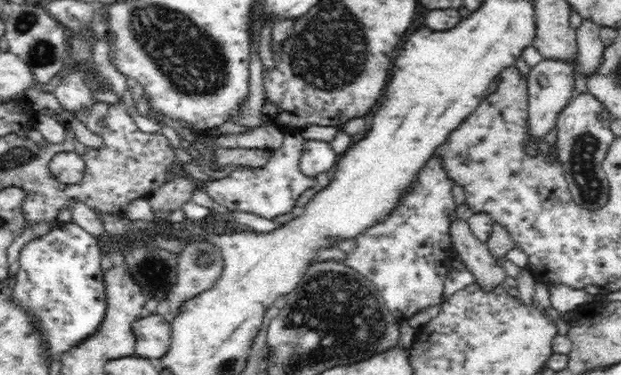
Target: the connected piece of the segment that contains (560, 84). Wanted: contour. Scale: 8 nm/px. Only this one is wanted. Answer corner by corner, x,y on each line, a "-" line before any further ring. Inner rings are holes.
543,59
538,64
531,66
527,77
528,99
528,117
529,117
529,132
533,137
546,138
553,129
557,117
562,112
562,109
569,104
569,101
574,97
574,64
568,61
556,61
552,59

